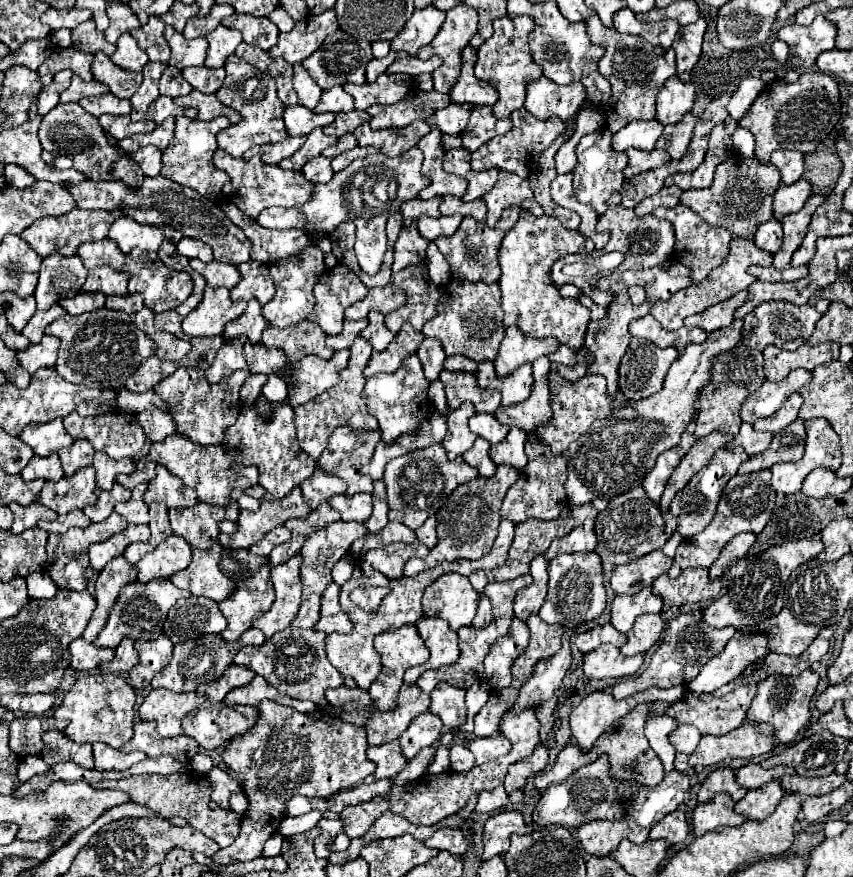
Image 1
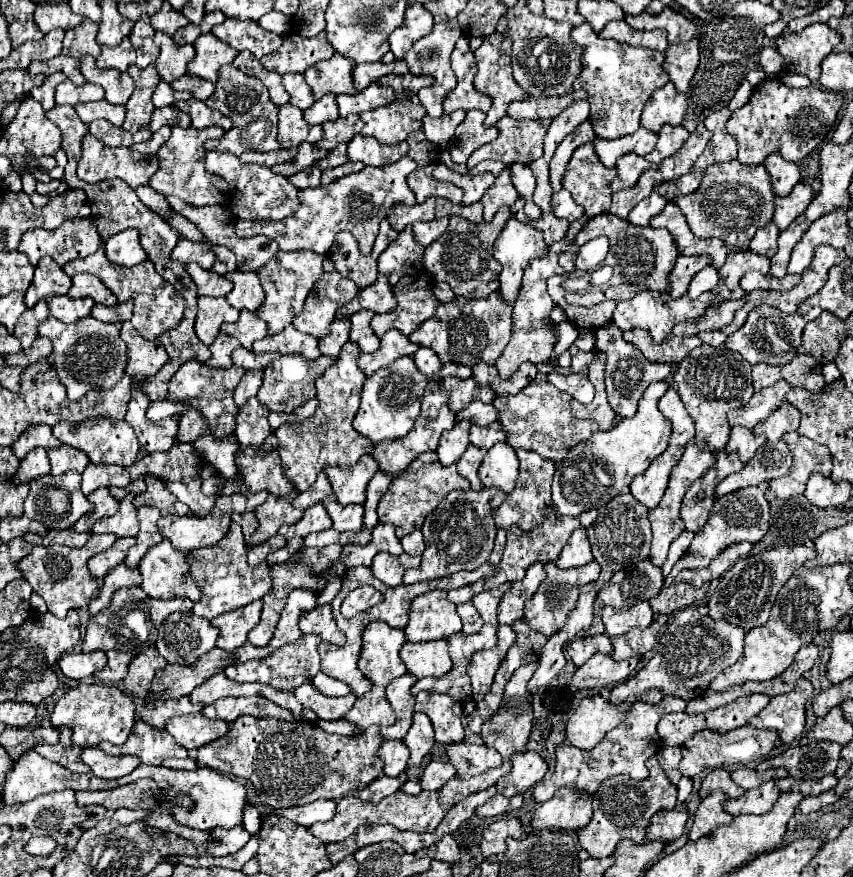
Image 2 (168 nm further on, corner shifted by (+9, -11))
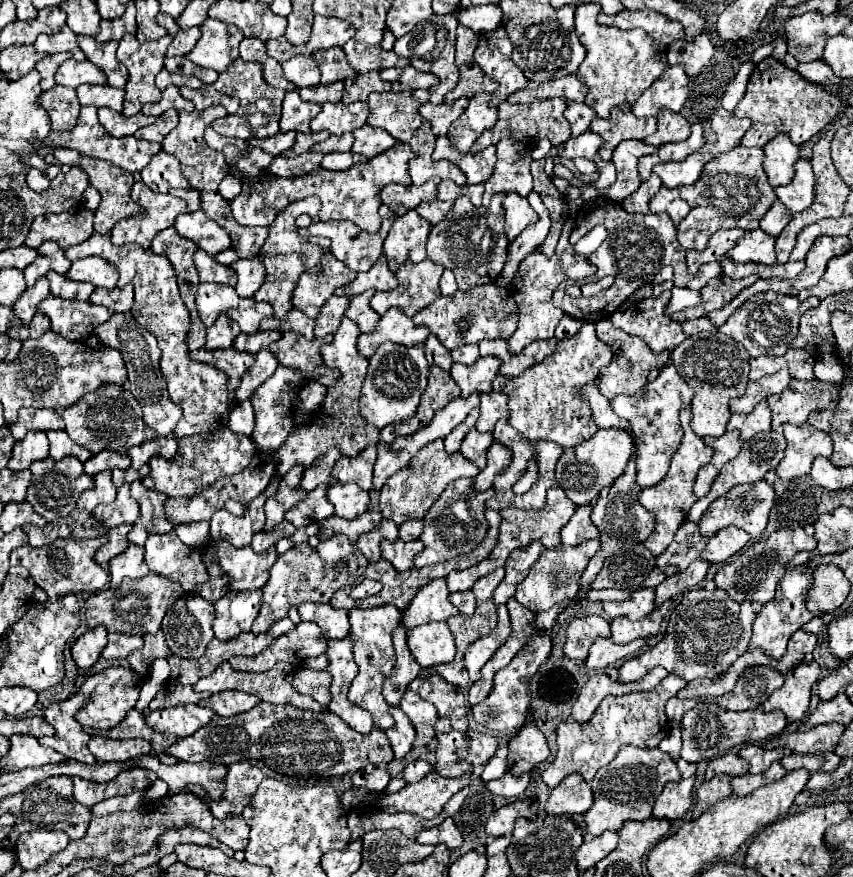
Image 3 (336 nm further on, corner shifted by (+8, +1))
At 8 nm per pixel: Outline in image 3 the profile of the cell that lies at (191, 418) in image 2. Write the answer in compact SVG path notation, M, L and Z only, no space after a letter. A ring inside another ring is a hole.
M93 234L89 240L67 248L65 256L73 262L87 256L103 256L107 262L115 264L119 268L119 282L116 286L133 284L134 305L131 313L141 326L145 326L159 342L161 348L161 370L167 380L167 390L171 400L181 406L183 418L175 426L175 436L181 440L183 436L213 432L219 428L225 428L229 422L229 412L237 406L237 400L229 396L227 390L227 374L213 368L211 364L195 362L189 358L187 350L187 332L191 326L189 312L179 296L175 270L169 264L165 256L157 256L151 250L145 250L137 244L125 244L125 246L113 246L109 234Z

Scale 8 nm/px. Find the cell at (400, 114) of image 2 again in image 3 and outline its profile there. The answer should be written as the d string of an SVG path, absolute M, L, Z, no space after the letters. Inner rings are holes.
M422 89L371 94L367 98L371 108L367 122L373 128L387 130L399 142L409 142L423 122L419 107L426 102L429 102L429 92Z

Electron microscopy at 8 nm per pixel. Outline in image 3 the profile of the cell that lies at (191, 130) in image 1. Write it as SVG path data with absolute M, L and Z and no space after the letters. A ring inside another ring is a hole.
M211 106L205 110L193 110L193 112L179 112L179 124L177 128L173 128L169 132L169 136L165 136L163 140L163 150L177 156L177 160L181 162L181 170L183 176L187 178L189 186L201 192L211 192L217 190L219 182L229 174L229 166L225 162L225 156L213 148L209 148L203 140L203 132L205 128L215 120L215 118L223 118L227 116L227 110L223 106Z

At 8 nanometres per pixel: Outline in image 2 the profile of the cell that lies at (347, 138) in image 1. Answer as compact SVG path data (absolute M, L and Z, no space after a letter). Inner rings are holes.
M338 144L334 150L328 152L328 156L324 160L318 160L316 166L320 170L328 170L328 168L336 168L340 164L348 162L348 156L346 156L346 144Z

